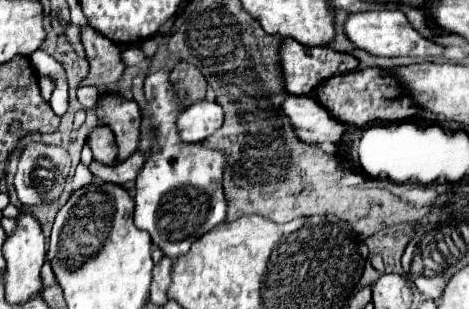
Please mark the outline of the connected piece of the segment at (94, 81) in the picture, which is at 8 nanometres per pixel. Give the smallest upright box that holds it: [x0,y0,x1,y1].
[81,27,125,93]

